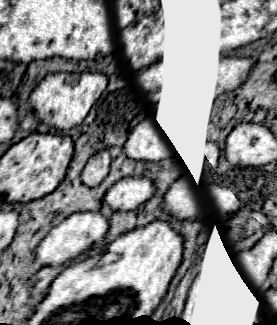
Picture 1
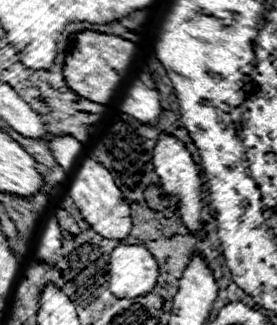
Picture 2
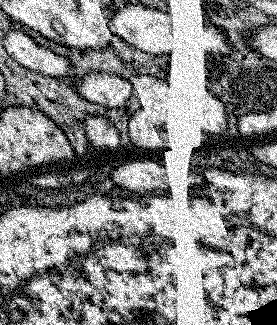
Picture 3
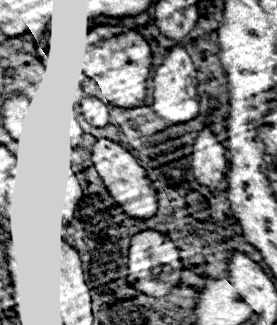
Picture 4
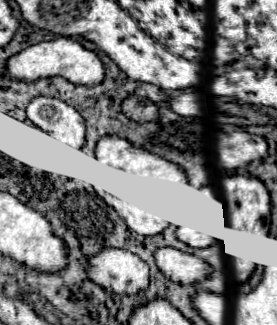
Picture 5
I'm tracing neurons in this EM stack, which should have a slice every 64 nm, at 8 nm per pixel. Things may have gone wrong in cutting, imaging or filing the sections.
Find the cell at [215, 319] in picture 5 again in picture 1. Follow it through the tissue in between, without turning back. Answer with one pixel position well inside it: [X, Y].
[83, 230]

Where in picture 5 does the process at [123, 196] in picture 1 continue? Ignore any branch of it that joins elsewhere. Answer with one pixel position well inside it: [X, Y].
[180, 267]

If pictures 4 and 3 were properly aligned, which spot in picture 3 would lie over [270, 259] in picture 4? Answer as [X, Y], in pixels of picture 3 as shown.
[253, 181]

